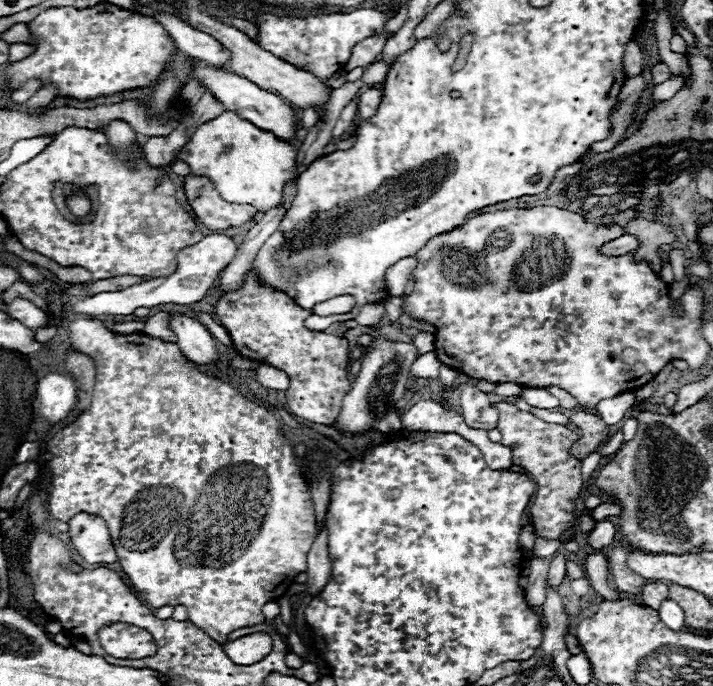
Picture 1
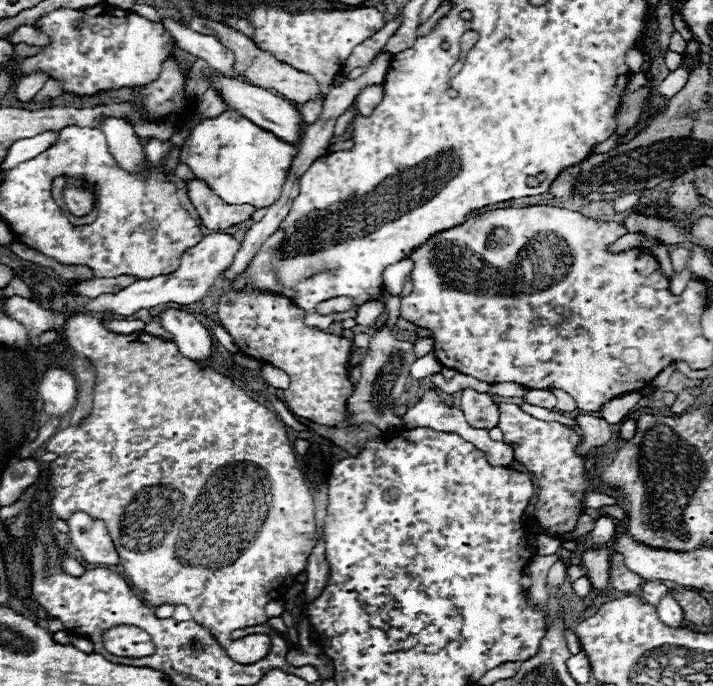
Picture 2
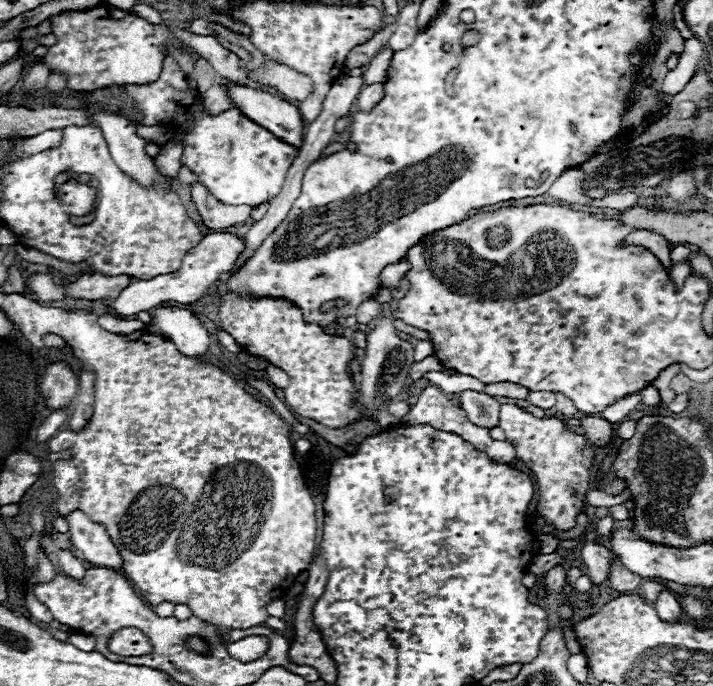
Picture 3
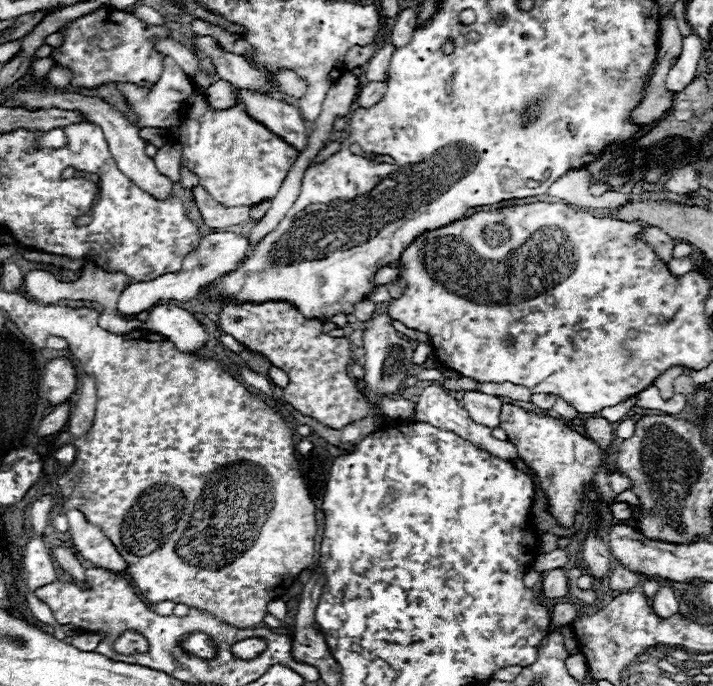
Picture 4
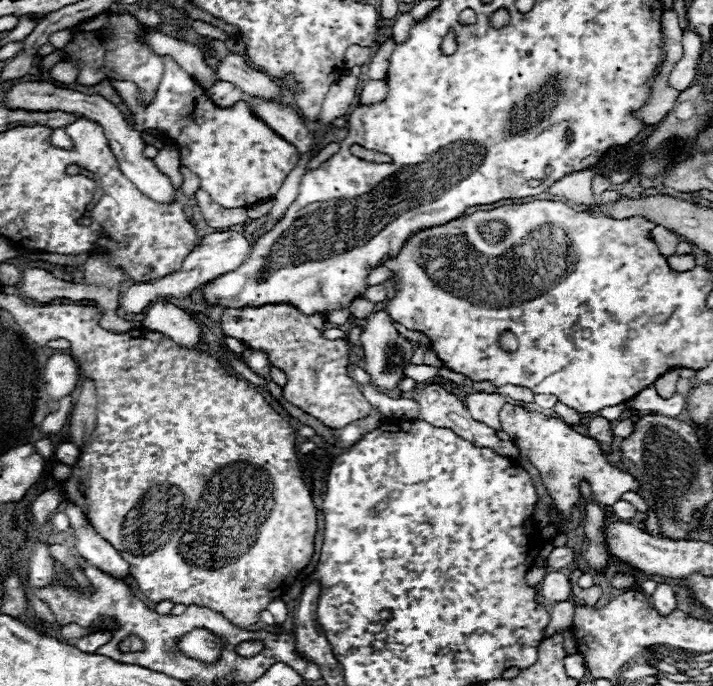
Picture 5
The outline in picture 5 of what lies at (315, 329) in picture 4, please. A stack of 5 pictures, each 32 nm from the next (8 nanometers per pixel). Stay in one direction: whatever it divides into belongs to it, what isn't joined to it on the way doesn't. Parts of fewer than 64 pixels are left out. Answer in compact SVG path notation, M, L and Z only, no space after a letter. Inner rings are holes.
M268 304L258 308L228 308L222 314L222 332L236 340L246 342L250 348L264 350L270 364L288 376L284 398L298 406L302 412L318 418L324 426L340 430L346 424L366 418L372 406L360 392L358 382L348 376L350 344L348 340L322 338L324 316L306 316L290 304Z

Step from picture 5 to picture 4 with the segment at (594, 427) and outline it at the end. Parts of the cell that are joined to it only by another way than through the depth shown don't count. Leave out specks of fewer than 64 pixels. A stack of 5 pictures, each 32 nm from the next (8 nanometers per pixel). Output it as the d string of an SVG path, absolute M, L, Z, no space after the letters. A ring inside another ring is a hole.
M588 418L586 424L586 436L590 440L596 440L596 444L600 444L602 450L608 450L612 440L614 440L614 430L612 430L612 424L604 418Z

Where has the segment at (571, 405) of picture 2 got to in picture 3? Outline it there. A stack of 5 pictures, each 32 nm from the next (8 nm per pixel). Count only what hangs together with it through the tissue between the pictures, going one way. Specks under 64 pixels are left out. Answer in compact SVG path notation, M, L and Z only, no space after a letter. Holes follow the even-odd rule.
M556 394L556 406L554 406L554 410L556 410L558 414L562 414L564 418L574 418L574 414L576 414L574 404L572 404L568 398L560 396L560 394Z

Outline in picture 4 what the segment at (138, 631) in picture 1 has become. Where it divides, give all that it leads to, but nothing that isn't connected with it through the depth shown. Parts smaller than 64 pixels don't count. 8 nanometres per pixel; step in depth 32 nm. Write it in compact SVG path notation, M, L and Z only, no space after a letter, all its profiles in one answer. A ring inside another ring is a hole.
M124 632L116 640L114 650L120 652L120 654L140 654L140 652L146 652L148 650L148 644L146 644L144 636L140 636L136 632Z

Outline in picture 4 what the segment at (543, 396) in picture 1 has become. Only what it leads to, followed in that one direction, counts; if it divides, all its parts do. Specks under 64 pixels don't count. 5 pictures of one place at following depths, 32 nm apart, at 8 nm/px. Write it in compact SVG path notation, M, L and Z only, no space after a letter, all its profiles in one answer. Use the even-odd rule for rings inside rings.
M532 394L532 404L542 410L550 410L556 404L556 396L554 394Z

